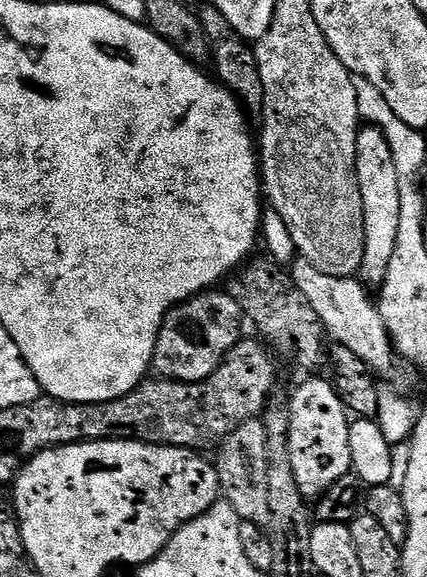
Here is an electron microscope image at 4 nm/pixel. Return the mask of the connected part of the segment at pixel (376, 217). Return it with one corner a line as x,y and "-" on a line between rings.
377,127
359,128
356,139
356,175
360,179
360,196
364,198
364,263
361,280
367,286
381,286
388,275
388,263
392,263
392,251
396,251
396,231
400,231
400,183
396,175
396,163
392,159
392,147

